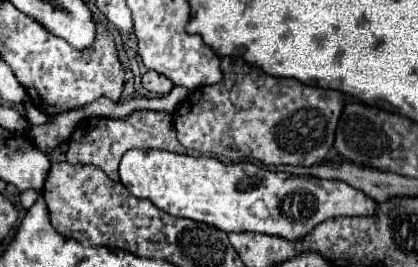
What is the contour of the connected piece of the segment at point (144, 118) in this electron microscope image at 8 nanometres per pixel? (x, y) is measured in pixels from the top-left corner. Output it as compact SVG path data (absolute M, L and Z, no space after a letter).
M137 110L125 118L87 118L81 120L67 142L67 162L69 164L93 164L101 168L111 180L119 180L117 166L121 156L131 148L159 148L169 152L185 152L185 148L175 138L173 118L167 112Z

